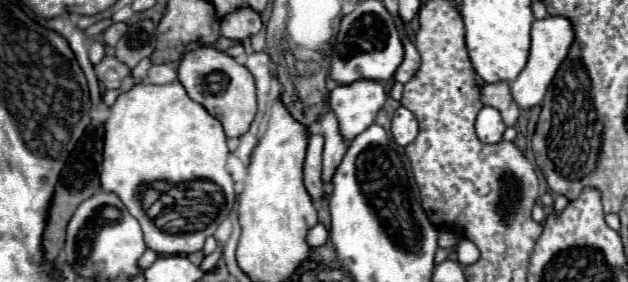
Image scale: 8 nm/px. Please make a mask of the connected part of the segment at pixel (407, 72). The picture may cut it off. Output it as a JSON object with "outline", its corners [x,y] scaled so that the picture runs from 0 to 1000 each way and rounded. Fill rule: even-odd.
{"outline":[[[642,121],[642,128],[639,128],[639,149],[642,149],[645,199],[642,199],[642,220],[635,227],[635,241],[629,248],[626,277],[629,277],[632,291],[645,298],[645,291],[651,291],[651,284],[661,270],[661,255],[664,255],[664,241],[667,241],[670,206],[667,206],[664,170],[658,163],[658,149],[651,142],[651,128],[648,128],[648,121]]]}

